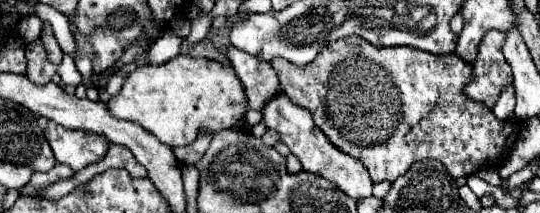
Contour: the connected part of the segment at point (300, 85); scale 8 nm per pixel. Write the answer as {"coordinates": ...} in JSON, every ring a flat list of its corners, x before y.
{"coordinates":[[346,37,326,45,322,53,304,67,274,59,274,71,280,77,282,91,312,113,316,127,320,127,340,151,362,161,374,183,384,179,396,181,414,161,422,159,440,161,454,179,470,177,482,167,500,167,522,129,520,123,500,121,486,105,466,97,464,87,470,83,472,71,470,63,462,61,456,53,434,55,414,47,374,47,362,37]]}

